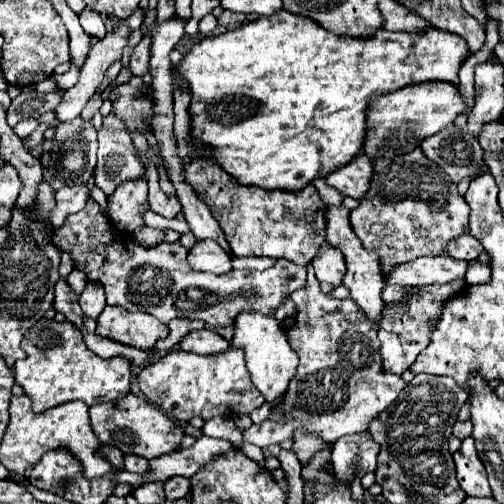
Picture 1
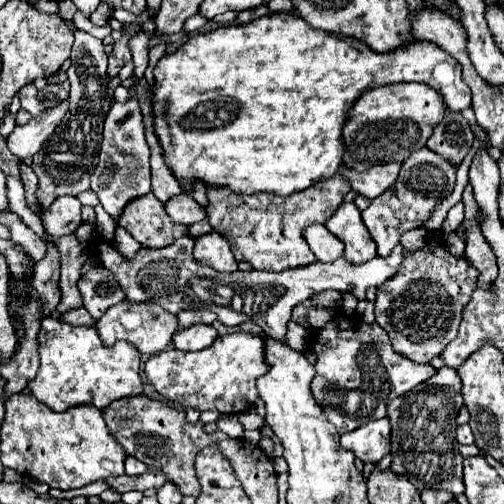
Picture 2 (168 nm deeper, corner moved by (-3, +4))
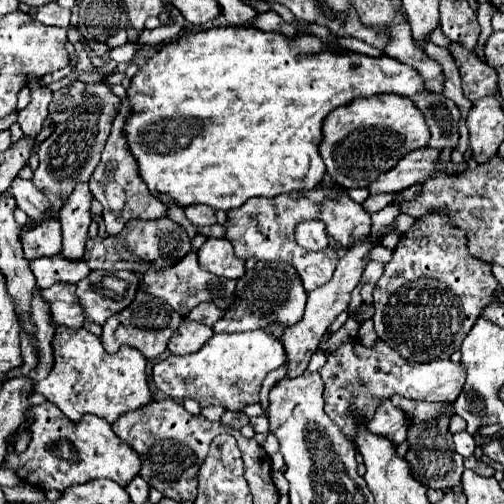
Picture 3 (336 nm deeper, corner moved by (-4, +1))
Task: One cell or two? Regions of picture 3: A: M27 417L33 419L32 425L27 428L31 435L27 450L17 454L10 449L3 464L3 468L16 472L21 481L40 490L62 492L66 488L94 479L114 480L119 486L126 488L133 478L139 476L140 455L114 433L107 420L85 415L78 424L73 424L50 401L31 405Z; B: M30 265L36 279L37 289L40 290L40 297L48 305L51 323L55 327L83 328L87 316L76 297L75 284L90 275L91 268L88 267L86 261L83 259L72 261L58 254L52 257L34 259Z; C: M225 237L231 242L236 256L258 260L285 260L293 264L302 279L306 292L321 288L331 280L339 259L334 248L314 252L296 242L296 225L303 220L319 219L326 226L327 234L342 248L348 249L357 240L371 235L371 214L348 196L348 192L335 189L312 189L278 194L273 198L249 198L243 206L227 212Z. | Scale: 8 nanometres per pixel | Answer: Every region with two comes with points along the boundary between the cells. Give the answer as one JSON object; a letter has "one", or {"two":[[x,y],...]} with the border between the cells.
{"A":"one","B":{"two":[[74,285],[64,281],[57,281],[40,290]]},"C":{"two":[[342,190],[334,197],[327,198],[318,207],[318,218]]}}

